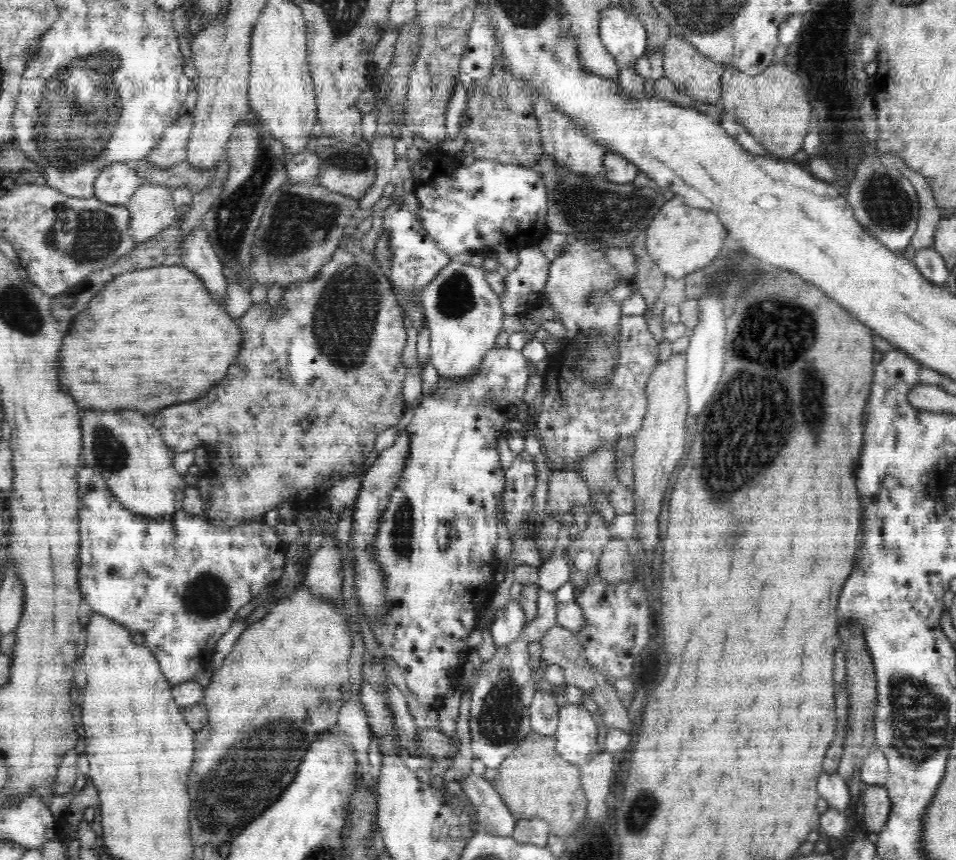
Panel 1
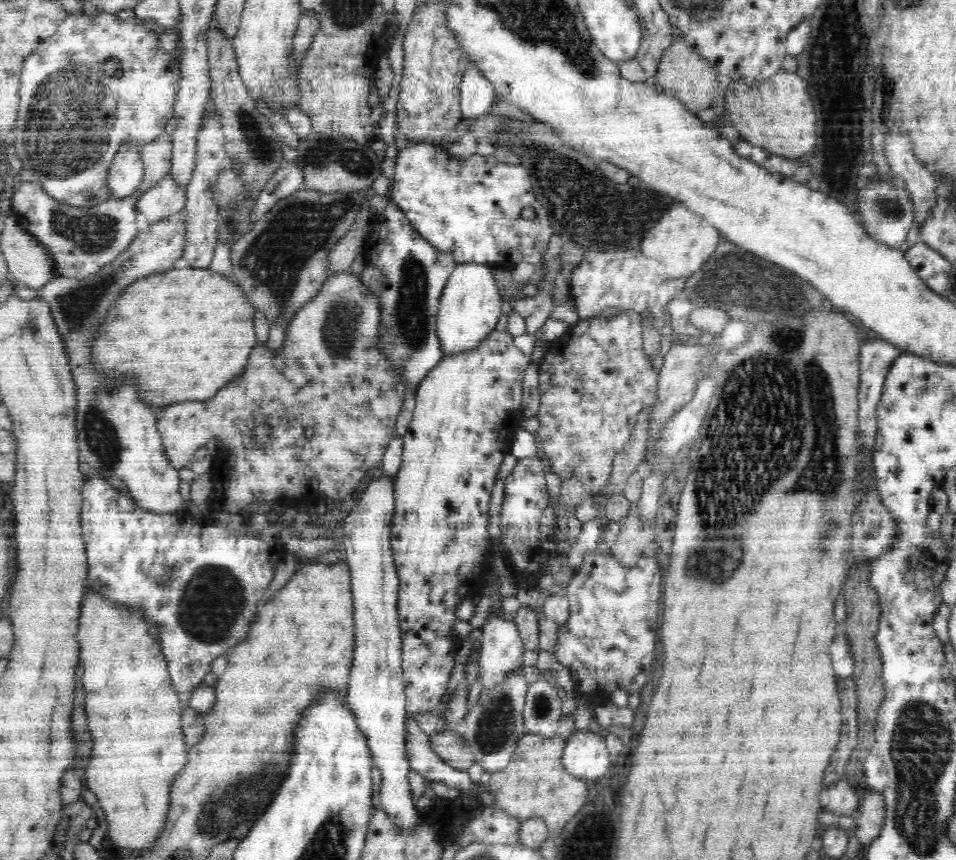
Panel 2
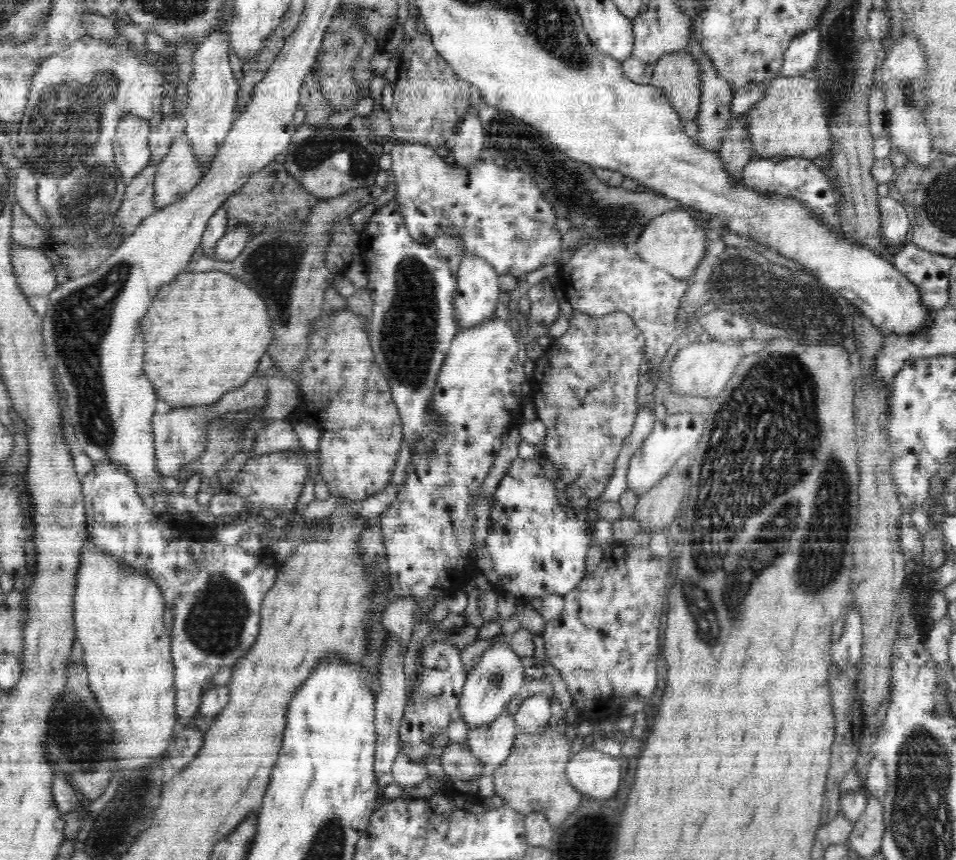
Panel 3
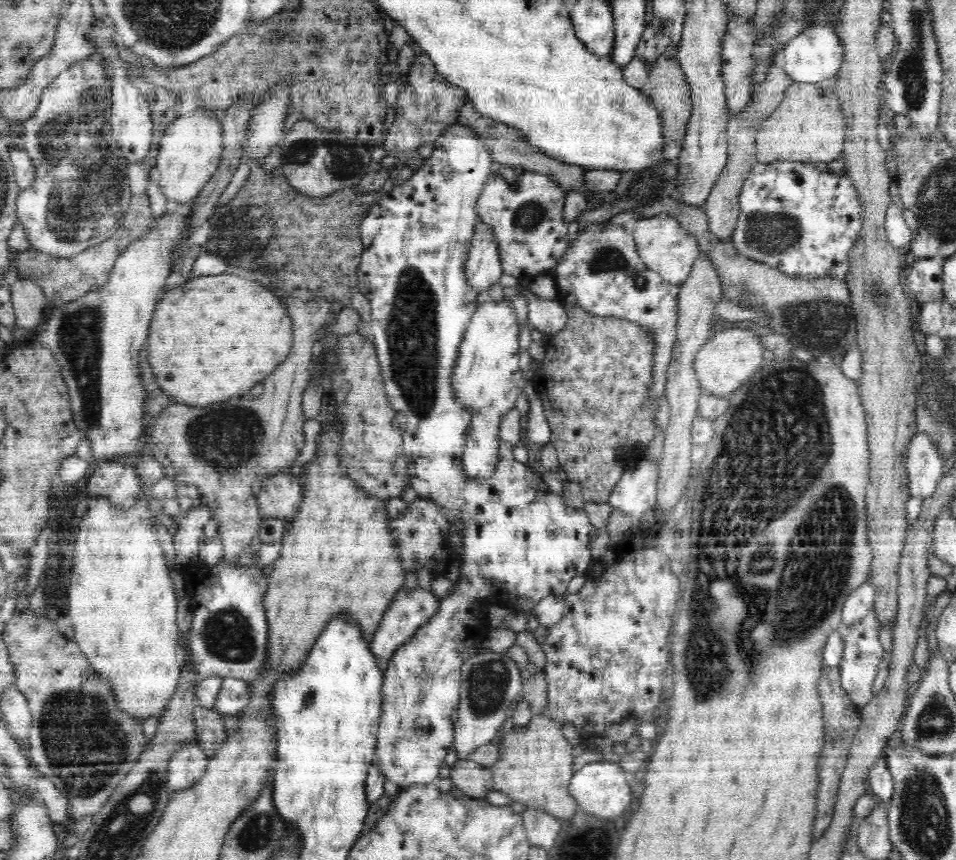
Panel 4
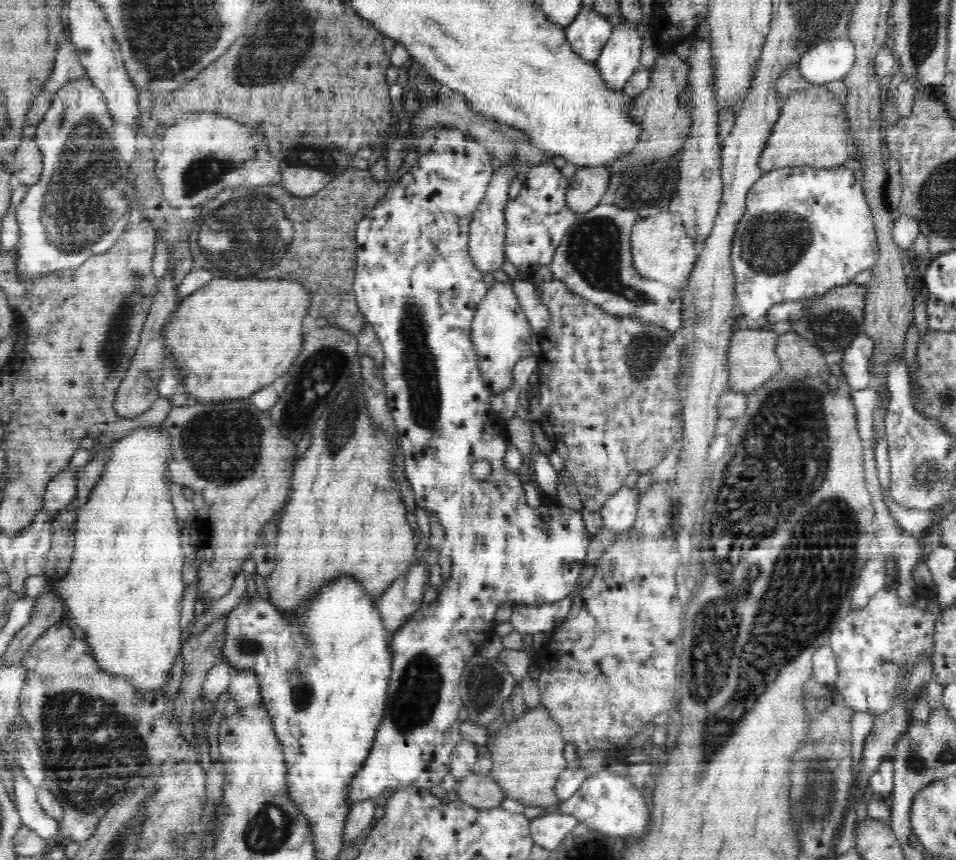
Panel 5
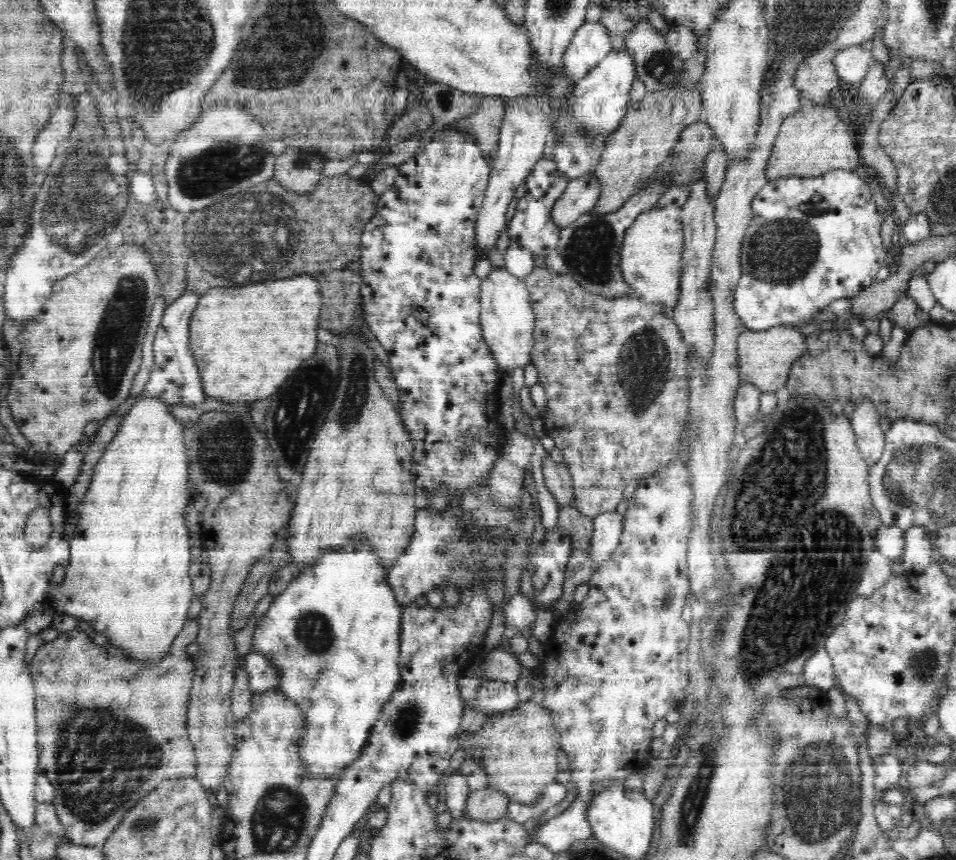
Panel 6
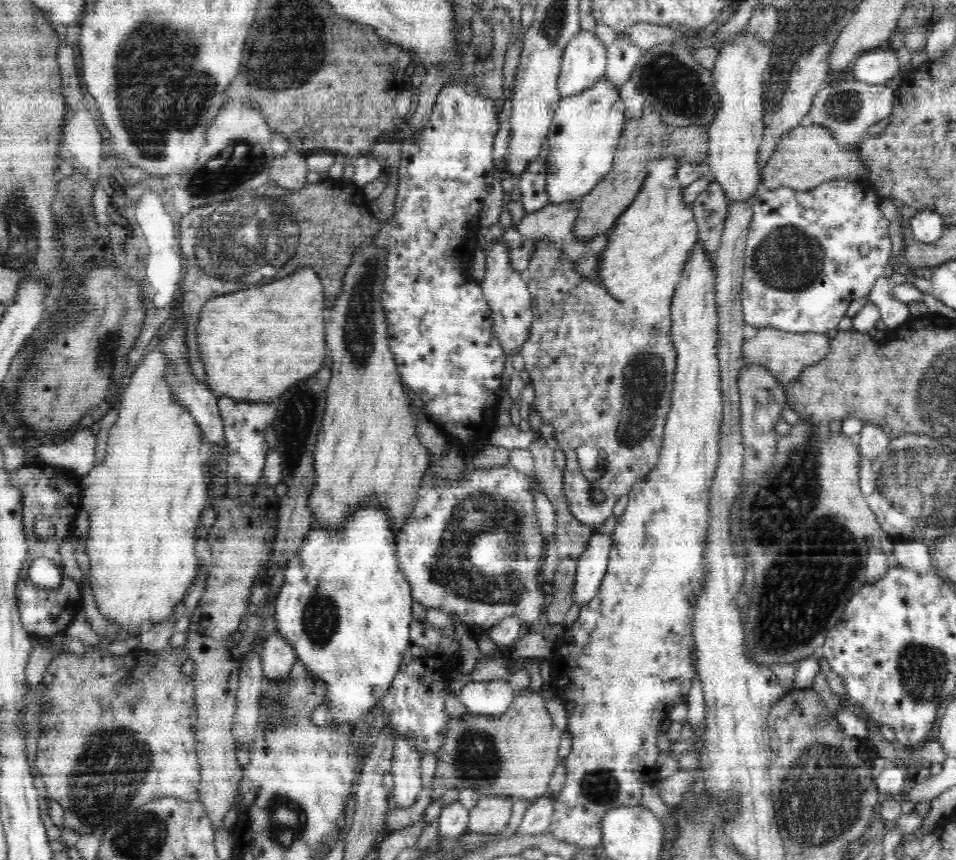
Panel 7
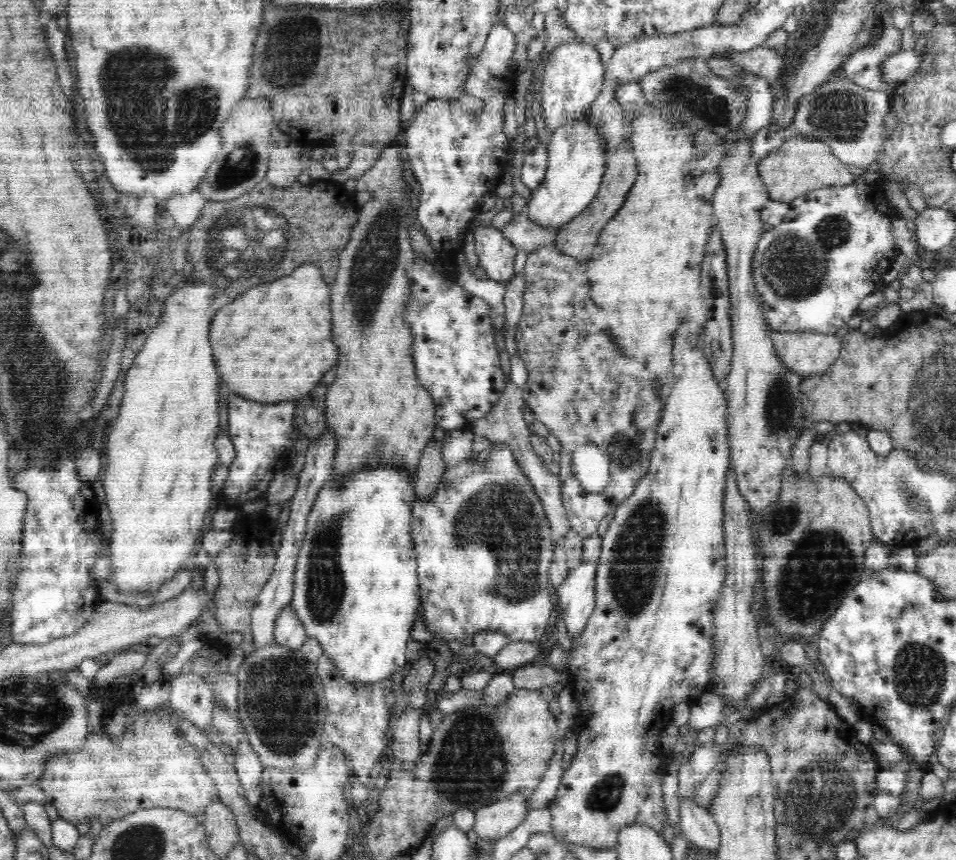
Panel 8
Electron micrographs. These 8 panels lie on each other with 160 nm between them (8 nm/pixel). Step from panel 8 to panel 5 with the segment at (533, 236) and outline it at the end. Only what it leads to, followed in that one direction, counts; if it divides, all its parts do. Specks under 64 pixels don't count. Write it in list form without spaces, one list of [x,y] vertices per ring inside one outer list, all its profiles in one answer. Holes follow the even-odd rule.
[[[605,165],[578,167],[565,194],[565,202],[569,209],[575,213],[585,213],[593,209],[608,190],[610,177],[611,174]]]

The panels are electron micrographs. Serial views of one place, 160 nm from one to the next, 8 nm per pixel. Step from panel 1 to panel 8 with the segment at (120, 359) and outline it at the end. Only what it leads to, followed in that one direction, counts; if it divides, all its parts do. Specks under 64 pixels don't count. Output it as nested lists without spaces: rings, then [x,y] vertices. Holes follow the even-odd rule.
[[[304,263],[294,274],[256,286],[224,306],[211,322],[210,342],[214,360],[222,382],[244,398],[256,402],[284,402],[296,400],[312,392],[322,376],[338,364],[338,346],[332,342],[332,318],[330,318],[330,288],[322,278],[318,265]]]

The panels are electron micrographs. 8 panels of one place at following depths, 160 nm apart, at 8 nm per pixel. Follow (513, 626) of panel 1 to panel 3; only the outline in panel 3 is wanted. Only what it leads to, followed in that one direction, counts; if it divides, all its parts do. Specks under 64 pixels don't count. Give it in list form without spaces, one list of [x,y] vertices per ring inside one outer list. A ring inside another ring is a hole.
[[[500,633],[494,637],[492,646],[482,654],[482,658],[473,665],[472,670],[467,672],[465,685],[459,698],[458,710],[461,719],[467,724],[468,730],[480,728],[482,723],[490,723],[496,715],[501,713],[506,702],[514,700],[520,692],[525,679],[521,656],[518,656]]]

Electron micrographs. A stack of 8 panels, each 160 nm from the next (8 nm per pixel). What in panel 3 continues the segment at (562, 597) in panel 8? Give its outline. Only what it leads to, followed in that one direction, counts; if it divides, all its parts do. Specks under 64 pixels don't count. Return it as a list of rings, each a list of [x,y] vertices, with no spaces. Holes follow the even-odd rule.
[[[691,412],[667,413],[665,419],[657,420],[652,433],[644,445],[642,445],[629,460],[629,467],[626,477],[627,490],[633,490],[638,497],[646,494],[675,465],[686,460],[684,454],[690,454],[702,438],[706,419],[701,414]]]

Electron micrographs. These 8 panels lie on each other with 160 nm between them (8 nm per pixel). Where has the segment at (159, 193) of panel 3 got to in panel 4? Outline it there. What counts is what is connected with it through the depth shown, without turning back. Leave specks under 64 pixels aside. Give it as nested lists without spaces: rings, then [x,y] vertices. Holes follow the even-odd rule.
[[[201,109],[194,110],[190,116],[179,116],[166,127],[157,148],[157,161],[153,170],[156,172],[162,194],[168,201],[184,203],[200,196],[201,190],[220,165],[224,150],[222,136],[219,115],[207,116]]]

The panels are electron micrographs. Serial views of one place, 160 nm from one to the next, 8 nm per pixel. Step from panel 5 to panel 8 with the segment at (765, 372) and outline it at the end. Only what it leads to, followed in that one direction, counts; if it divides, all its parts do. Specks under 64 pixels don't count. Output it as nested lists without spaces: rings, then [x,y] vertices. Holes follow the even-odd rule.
[[[774,331],[771,342],[786,369],[800,376],[827,372],[841,350],[841,340],[836,336],[809,331]]]

